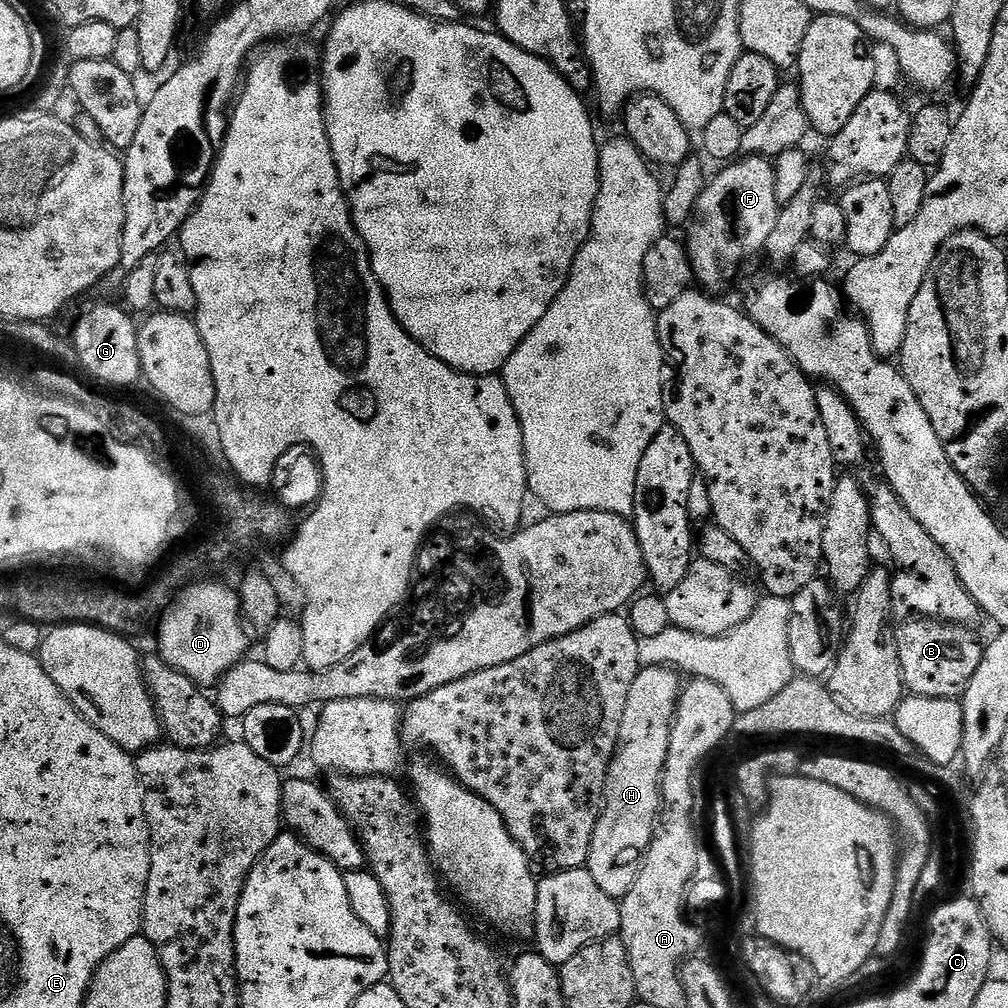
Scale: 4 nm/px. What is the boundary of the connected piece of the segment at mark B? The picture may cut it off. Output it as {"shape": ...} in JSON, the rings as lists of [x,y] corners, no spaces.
{"shape":[[[913,618],[903,621],[896,628],[896,645],[905,689],[922,698],[955,700],[963,696],[985,650],[985,645],[976,641],[972,631],[971,627],[945,624],[943,620]]]}

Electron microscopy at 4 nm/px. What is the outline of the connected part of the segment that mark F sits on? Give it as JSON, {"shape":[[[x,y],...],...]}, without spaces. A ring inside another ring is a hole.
{"shape":[[[744,156],[721,168],[724,169],[704,185],[704,193],[696,203],[692,233],[686,239],[695,283],[712,294],[723,293],[720,291],[731,286],[740,267],[751,256],[764,252],[782,207],[774,194],[776,169],[769,157]]]}

